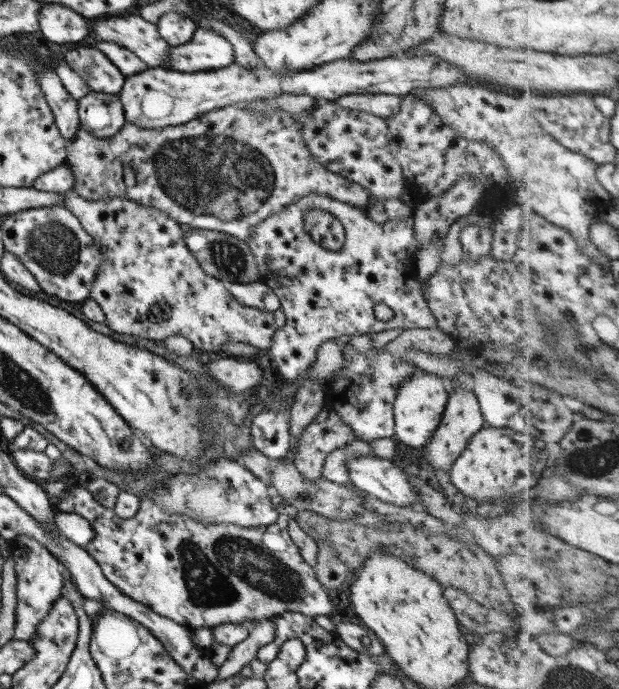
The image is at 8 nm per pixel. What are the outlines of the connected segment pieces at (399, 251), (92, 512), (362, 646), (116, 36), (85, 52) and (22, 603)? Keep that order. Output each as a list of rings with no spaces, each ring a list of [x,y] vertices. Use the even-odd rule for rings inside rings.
[[[311,193],[299,197],[297,202],[293,204],[287,204],[283,208],[283,212],[275,215],[269,215],[266,219],[260,220],[252,229],[251,234],[246,238],[247,246],[253,255],[257,270],[259,271],[259,280],[265,283],[271,290],[277,295],[280,304],[280,311],[284,314],[284,325],[276,329],[273,333],[271,346],[268,348],[269,357],[273,360],[275,368],[277,368],[279,374],[283,379],[292,381],[300,376],[301,372],[304,372],[310,364],[314,361],[317,349],[322,342],[331,341],[337,336],[351,336],[351,335],[368,335],[371,332],[381,332],[381,330],[395,330],[395,328],[403,329],[429,329],[436,328],[435,317],[431,314],[425,299],[421,296],[421,291],[418,289],[418,276],[415,261],[415,249],[417,248],[417,241],[413,232],[413,221],[411,216],[402,218],[401,220],[387,220],[383,224],[377,224],[371,221],[366,212],[359,210],[349,204],[343,204],[333,200],[330,196],[318,195]],[[309,210],[321,210],[321,212],[327,212],[327,214],[333,215],[343,227],[344,239],[342,247],[338,251],[328,251],[326,248],[321,248],[315,241],[311,240],[302,227],[302,218],[305,212]],[[375,304],[385,304],[393,311],[392,318],[387,321],[380,321],[375,319],[373,315],[373,306]]]
[[[71,488],[64,492],[59,501],[53,504],[55,512],[59,513],[73,513],[82,516],[88,523],[91,524],[94,530],[93,538],[87,543],[84,549],[99,565],[103,576],[113,585],[121,594],[131,597],[136,603],[144,604],[149,611],[155,612],[156,615],[164,616],[169,620],[174,620],[182,627],[187,627],[189,630],[196,628],[213,628],[216,624],[233,623],[237,624],[245,621],[262,621],[269,619],[282,612],[299,612],[305,616],[317,616],[329,614],[333,610],[333,604],[330,601],[329,590],[322,587],[322,584],[316,579],[313,567],[307,564],[299,555],[299,550],[288,536],[287,525],[290,518],[296,516],[298,509],[295,506],[287,505],[282,501],[275,500],[276,511],[278,517],[269,527],[255,527],[243,528],[235,524],[219,523],[219,524],[205,524],[204,522],[197,522],[182,512],[165,512],[160,506],[153,504],[147,498],[140,501],[137,512],[131,518],[122,518],[117,516],[111,508],[105,508],[97,504],[87,488]]]
[[[350,622],[334,626],[336,635],[349,647],[364,655],[379,656],[384,653],[383,643],[367,627]]]
[[[130,13],[124,16],[113,15],[109,18],[105,16],[95,18],[95,26],[93,27],[97,38],[101,41],[109,41],[122,46],[135,53],[135,56],[141,60],[148,68],[161,67],[165,63],[165,58],[168,58],[168,48],[170,46],[163,40],[154,24],[150,21],[143,20],[137,13]]]
[[[77,48],[67,52],[64,62],[85,81],[89,91],[118,94],[125,76],[95,48]]]
[[[15,536],[12,539],[13,549],[10,550],[15,575],[15,622],[13,639],[30,640],[35,634],[35,627],[51,608],[54,600],[61,597],[62,570],[64,566],[29,536]]]

